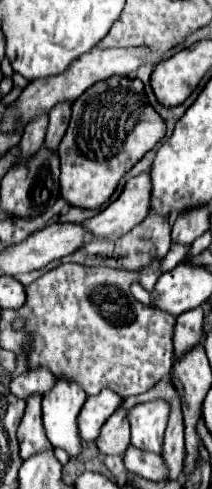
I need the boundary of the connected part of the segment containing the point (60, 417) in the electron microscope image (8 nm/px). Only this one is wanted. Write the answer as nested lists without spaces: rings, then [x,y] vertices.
[[[57,378],[53,390],[43,398],[43,426],[53,448],[63,448],[71,458],[83,452],[77,432],[77,416],[87,400],[83,388],[75,382]]]

